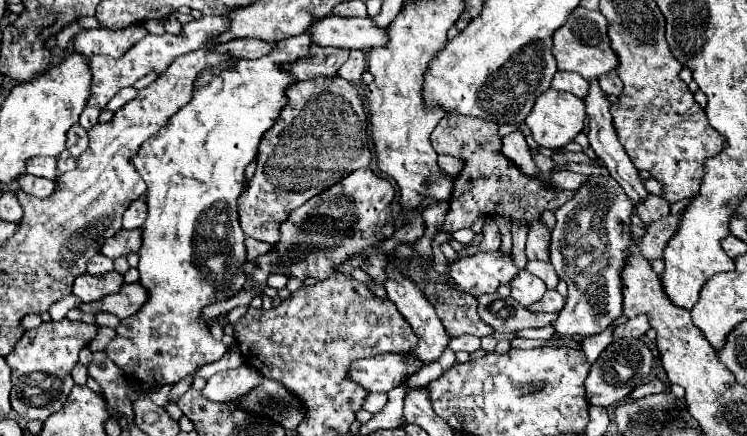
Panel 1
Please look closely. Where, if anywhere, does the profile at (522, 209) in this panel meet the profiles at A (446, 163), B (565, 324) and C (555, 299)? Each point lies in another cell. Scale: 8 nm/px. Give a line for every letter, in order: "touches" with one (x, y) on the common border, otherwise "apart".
A: touches (455, 157)
B: touches (566, 201)
C: apart

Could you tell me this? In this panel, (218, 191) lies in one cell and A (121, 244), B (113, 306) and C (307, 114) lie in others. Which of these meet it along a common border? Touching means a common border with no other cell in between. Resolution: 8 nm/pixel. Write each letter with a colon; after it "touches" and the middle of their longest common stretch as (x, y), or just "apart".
A: touches (141, 239)
B: touches (142, 305)
C: touches (276, 119)

